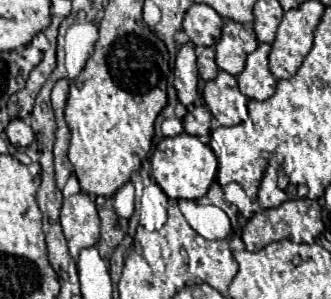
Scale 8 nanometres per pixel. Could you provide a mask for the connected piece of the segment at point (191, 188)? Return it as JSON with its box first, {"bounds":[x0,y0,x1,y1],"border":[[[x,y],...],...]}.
{"bounds":[152,133,218,201],"border":[[[180,133],[176,137],[164,137],[156,145],[156,151],[152,155],[152,175],[170,199],[196,201],[204,197],[208,187],[216,179],[216,169],[218,169],[218,161],[216,161],[214,151],[208,145],[200,143],[198,137],[188,135],[188,133]]]}

